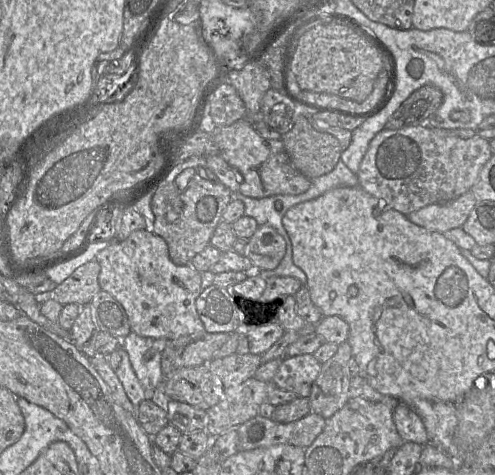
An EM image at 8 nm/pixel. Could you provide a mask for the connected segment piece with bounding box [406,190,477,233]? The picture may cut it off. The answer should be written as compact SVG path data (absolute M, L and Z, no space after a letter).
M469 190L452 201L425 206L406 215L406 218L427 230L444 233L461 227L476 203L474 195Z

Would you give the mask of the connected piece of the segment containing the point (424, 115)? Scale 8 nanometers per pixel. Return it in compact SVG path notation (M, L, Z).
M426 84L415 90L389 117L385 129L398 130L410 126L427 125L427 118L441 106L443 93Z

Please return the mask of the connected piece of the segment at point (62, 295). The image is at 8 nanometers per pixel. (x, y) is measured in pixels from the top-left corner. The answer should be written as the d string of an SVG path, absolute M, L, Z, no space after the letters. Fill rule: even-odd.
M96 260L78 267L53 290L53 299L63 306L69 303L89 305L93 297L101 291L100 271L101 266Z

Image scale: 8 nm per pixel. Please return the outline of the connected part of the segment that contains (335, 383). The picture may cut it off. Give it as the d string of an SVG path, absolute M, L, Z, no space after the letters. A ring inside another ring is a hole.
M347 341L338 345L336 353L322 364L308 397L310 413L328 419L349 401L350 378L347 363L351 347Z

